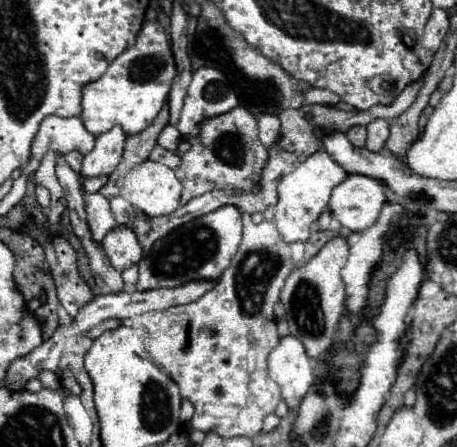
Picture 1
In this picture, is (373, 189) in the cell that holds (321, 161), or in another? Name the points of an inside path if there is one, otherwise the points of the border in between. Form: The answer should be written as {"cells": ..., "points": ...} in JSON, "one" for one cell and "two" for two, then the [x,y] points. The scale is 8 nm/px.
{"cells":"two","points":[[329,209],[331,193],[334,191],[334,188],[337,188],[338,184],[341,184],[344,180],[346,180],[346,178],[349,175]]}

